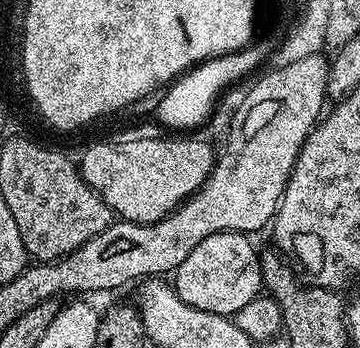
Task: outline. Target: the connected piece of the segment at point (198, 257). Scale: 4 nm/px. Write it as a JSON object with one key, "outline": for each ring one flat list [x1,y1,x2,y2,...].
{"outline":[[214,233,209,239,201,239,193,251,189,251,189,259,181,263,173,274,173,288,175,294,189,307,197,307,201,311,234,315,245,307,254,297,260,296,263,289,263,272,259,266,259,253,251,246,252,238,245,233]]}

